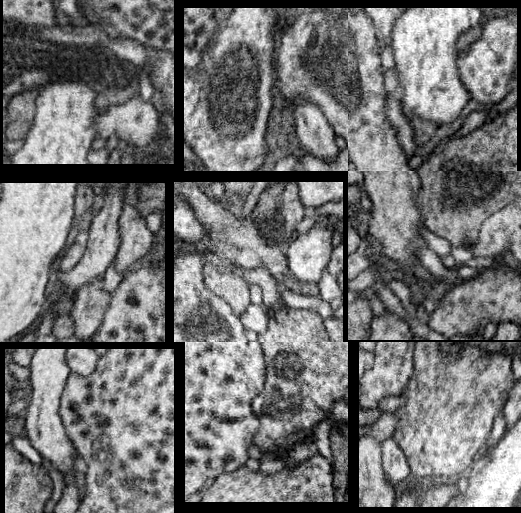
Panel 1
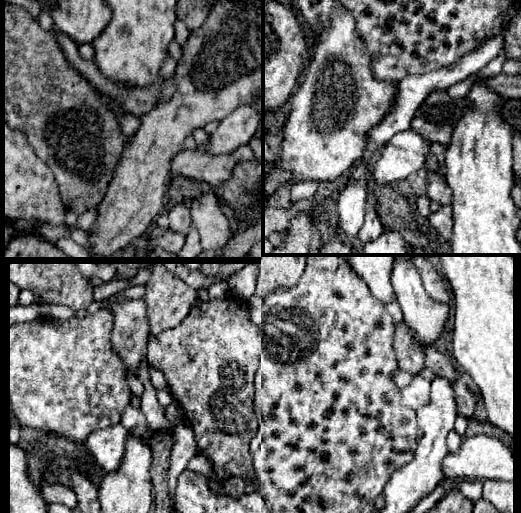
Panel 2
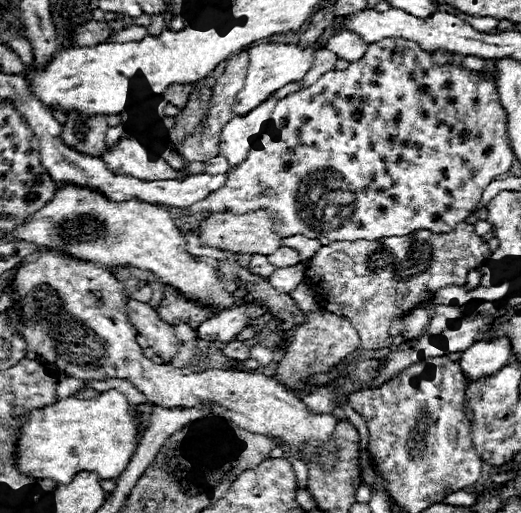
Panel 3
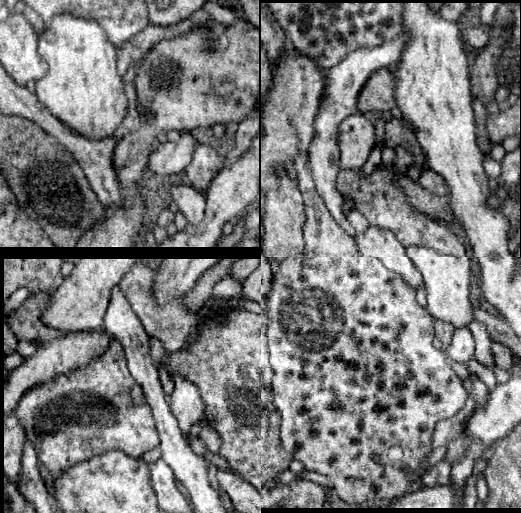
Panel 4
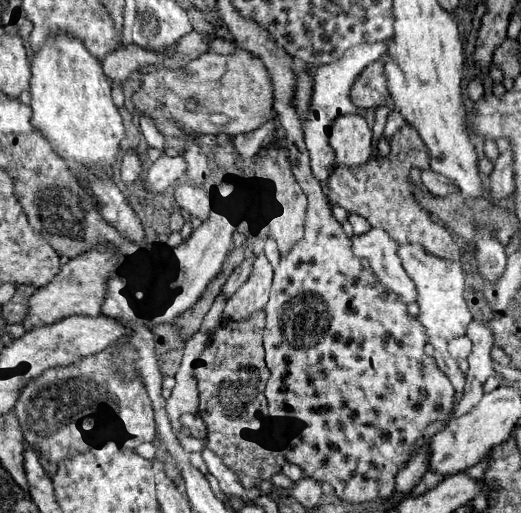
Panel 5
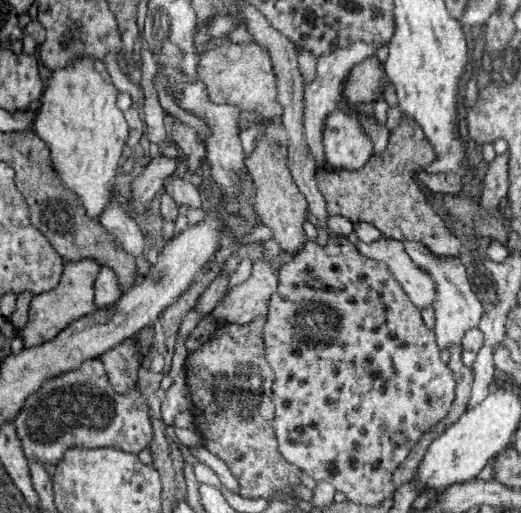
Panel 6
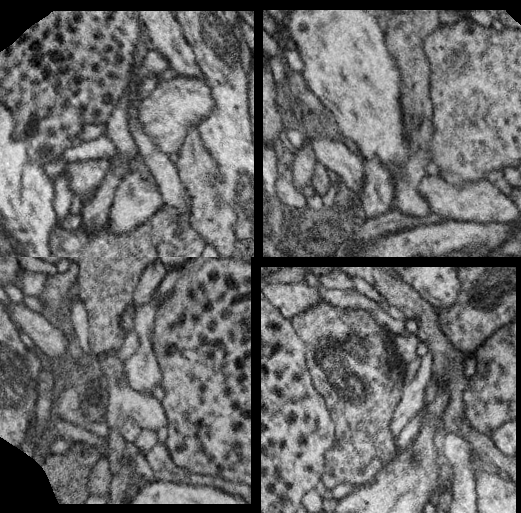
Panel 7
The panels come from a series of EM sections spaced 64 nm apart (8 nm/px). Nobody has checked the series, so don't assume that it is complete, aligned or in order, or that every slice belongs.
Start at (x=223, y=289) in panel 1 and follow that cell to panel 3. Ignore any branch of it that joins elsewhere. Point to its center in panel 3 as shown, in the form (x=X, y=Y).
(x=253, y=232)

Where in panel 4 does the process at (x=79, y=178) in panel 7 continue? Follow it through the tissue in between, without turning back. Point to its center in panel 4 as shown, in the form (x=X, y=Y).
(x=379, y=96)

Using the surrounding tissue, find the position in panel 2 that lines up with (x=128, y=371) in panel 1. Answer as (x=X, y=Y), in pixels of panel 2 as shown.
(x=363, y=396)

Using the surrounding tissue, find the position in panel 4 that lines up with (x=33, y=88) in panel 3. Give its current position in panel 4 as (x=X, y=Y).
(x=429, y=32)

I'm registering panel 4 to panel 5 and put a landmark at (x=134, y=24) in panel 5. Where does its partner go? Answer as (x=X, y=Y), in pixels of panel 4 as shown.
(x=147, y=5)

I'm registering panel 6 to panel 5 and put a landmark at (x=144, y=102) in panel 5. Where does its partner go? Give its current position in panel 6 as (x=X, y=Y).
(x=151, y=98)

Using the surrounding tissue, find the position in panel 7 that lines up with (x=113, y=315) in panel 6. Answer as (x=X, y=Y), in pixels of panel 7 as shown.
(x=421, y=238)

